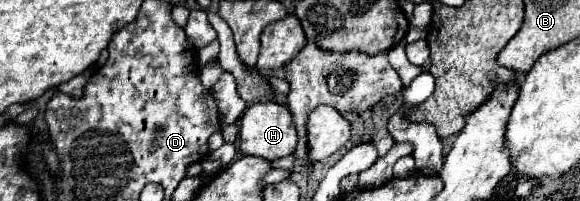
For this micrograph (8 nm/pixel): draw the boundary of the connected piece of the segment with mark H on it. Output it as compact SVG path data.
M261 101L245 109L241 117L241 127L239 127L239 149L245 155L257 155L273 161L277 157L287 157L295 153L295 147L297 147L297 131L295 131L291 113L285 105L275 101L265 101L265 103Z

